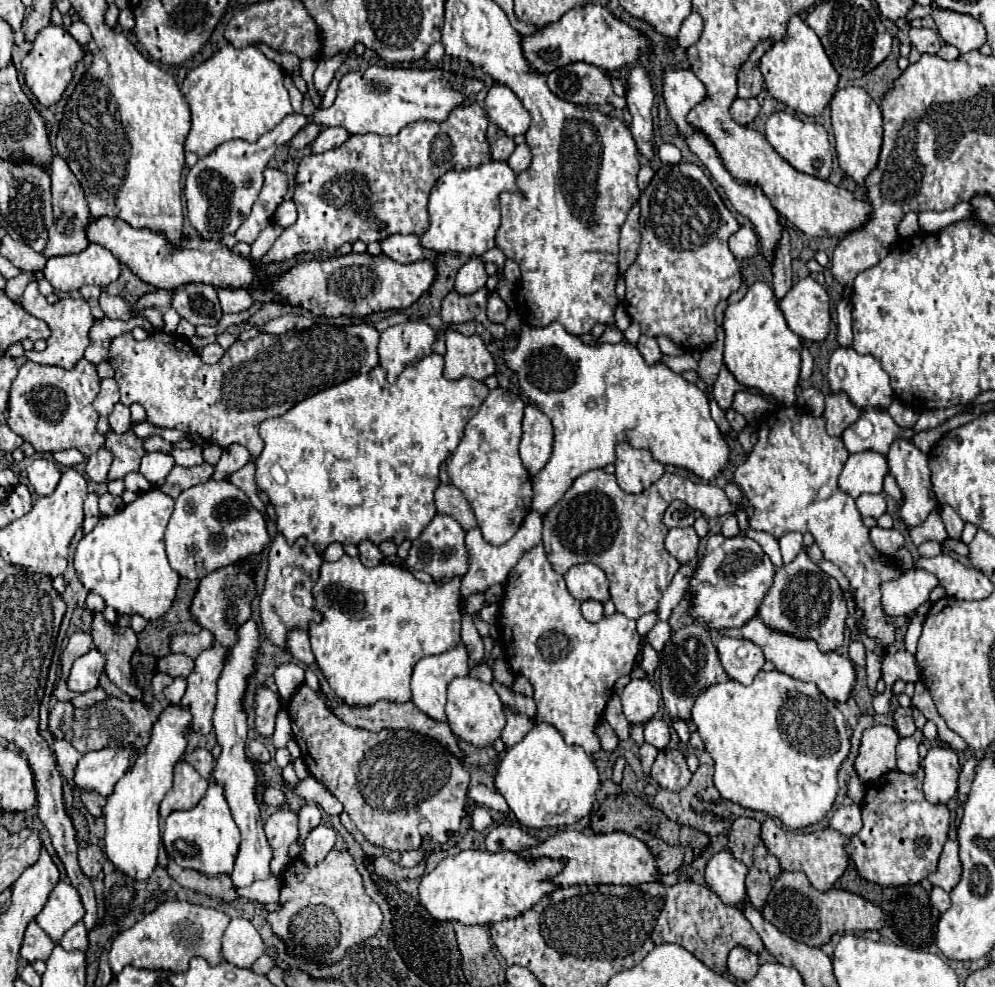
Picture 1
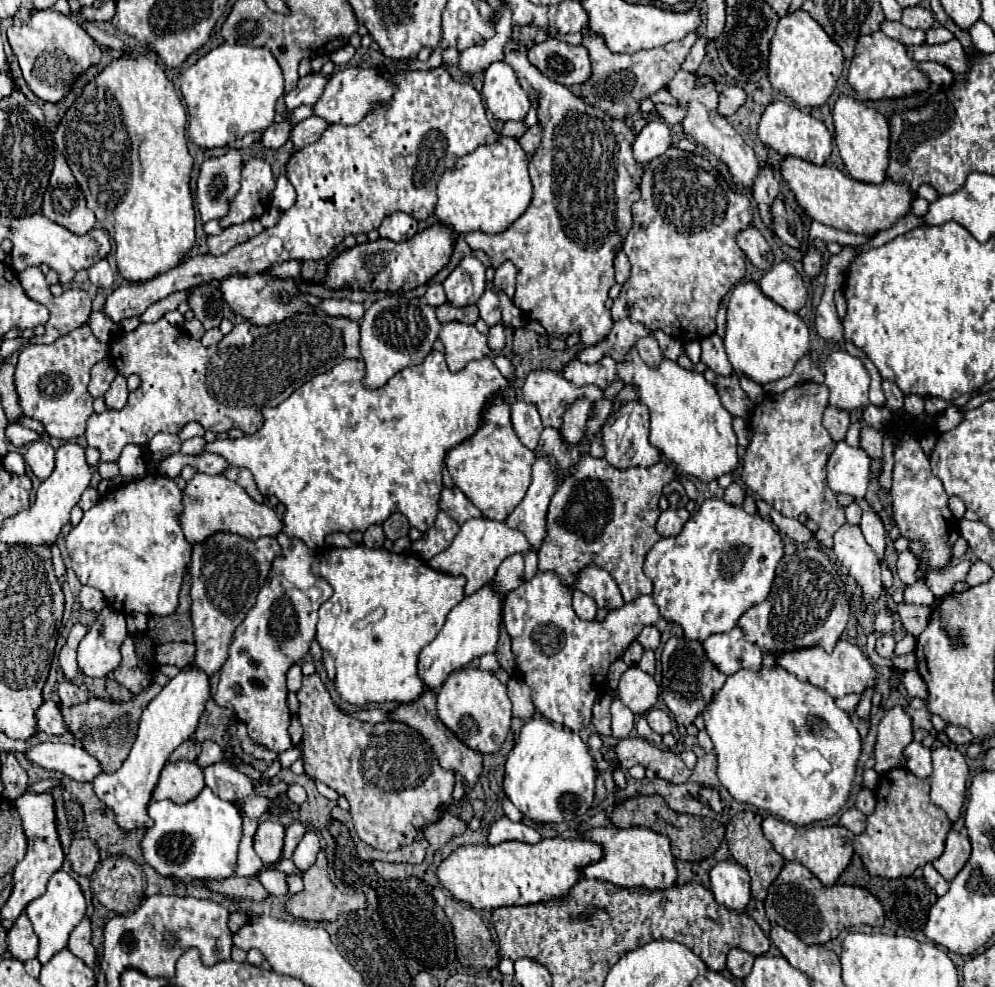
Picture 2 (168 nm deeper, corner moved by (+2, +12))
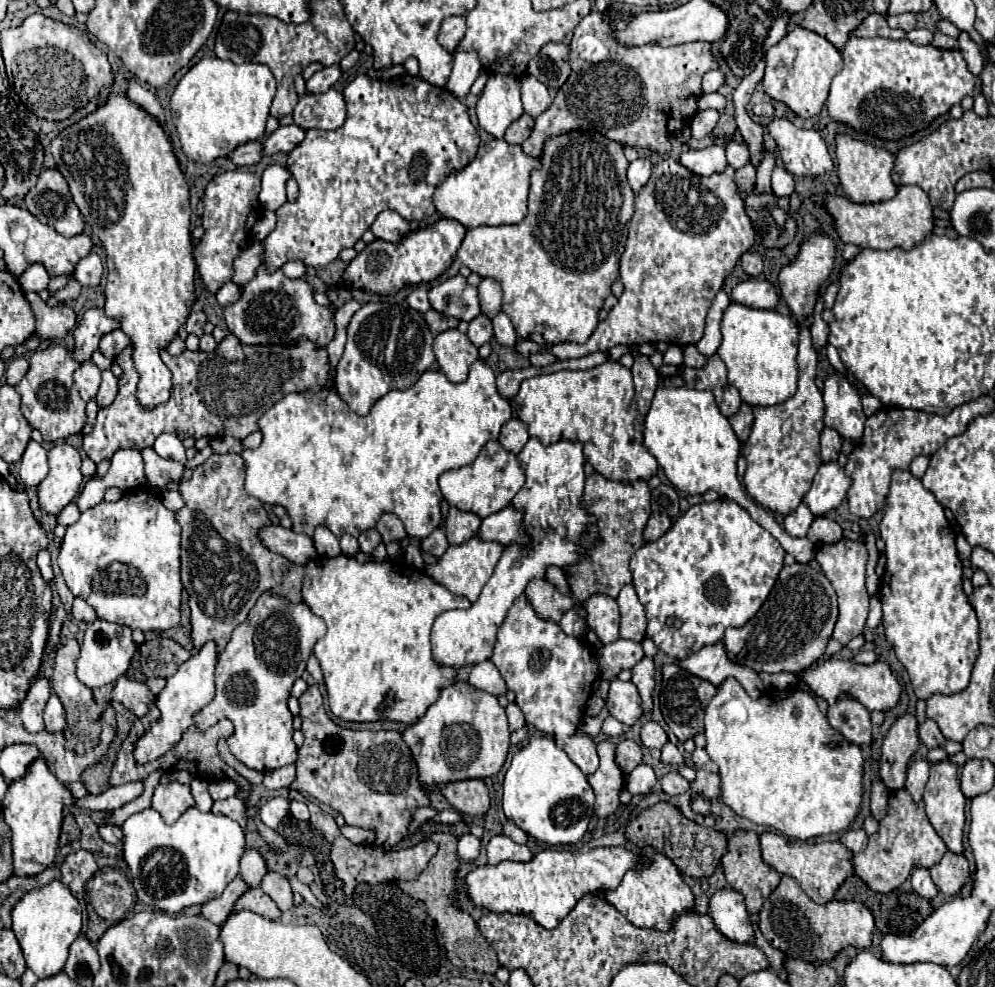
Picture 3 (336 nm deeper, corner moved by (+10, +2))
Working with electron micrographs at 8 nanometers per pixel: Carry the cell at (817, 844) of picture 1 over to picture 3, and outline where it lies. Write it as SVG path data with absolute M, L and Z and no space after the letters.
M765 832L761 834L761 850L763 850L763 860L769 866L773 866L779 874L793 876L797 884L801 884L803 892L811 896L811 900L817 904L827 904L829 900L833 900L837 888L849 876L853 876L853 864L851 864L853 852L845 848L841 842L807 844L807 842L793 840L775 832Z

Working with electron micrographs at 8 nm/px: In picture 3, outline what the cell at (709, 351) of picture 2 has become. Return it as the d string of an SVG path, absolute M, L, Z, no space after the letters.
M685 346L683 348L683 362L685 366L691 366L691 368L701 368L705 366L705 356L697 350L697 346Z

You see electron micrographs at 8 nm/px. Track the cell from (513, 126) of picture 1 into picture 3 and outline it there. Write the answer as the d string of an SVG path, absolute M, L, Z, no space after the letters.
M491 74L477 102L479 126L487 134L503 138L509 124L517 120L521 114L523 104L519 96L519 80L507 74Z

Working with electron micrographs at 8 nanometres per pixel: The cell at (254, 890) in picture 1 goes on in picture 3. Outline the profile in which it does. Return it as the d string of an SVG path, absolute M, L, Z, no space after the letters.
M267 872L267 874L263 876L261 890L263 890L265 894L269 894L283 912L293 908L293 892L291 892L289 880L287 880L283 874Z

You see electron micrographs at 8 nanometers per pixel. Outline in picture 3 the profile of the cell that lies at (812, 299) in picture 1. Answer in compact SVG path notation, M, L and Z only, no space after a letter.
M745 280L739 282L731 294L729 300L749 306L749 308L761 308L761 310L773 310L777 306L777 286L765 280Z

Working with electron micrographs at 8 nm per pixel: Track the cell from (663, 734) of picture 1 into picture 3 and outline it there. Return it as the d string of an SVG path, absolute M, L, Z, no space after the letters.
M649 720L641 728L641 742L647 748L663 748L665 742L667 742L667 734L665 734L665 730L657 722Z

